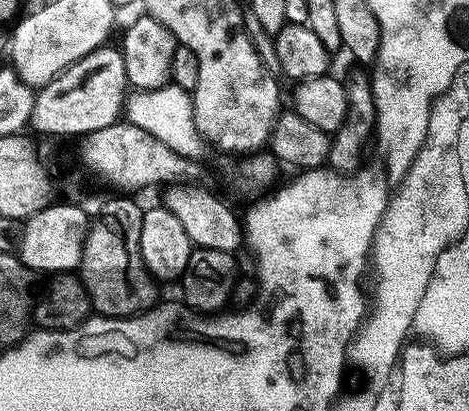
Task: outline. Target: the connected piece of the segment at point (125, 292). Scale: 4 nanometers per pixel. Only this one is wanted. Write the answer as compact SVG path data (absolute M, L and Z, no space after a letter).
M96 220L92 222L89 236L85 242L85 251L81 256L79 276L81 282L85 285L85 290L89 296L89 304L94 314L102 317L127 317L127 303L133 301L133 289L135 289L133 283L131 283L131 271L135 271L139 265L144 265L141 271L143 271L143 275L147 275L147 285L141 287L141 299L145 299L145 301L149 301L153 305L158 304L159 295L157 294L157 289L159 288L159 282L157 278L151 276L149 268L143 261L137 259L139 254L141 254L141 251L135 251L135 255L133 255L133 249L127 249L127 237L125 237L123 229L115 227L113 231L107 231L103 223L98 223Z

